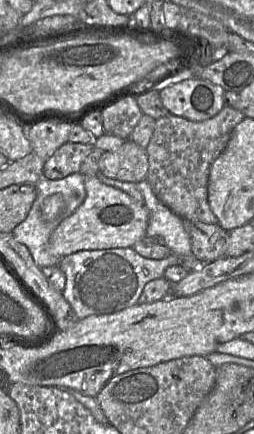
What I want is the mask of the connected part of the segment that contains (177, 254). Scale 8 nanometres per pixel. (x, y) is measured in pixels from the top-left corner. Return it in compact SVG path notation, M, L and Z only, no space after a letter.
M145 179L137 183L137 188L144 197L144 206L149 212L149 221L146 230L147 237L161 236L165 240L171 254L161 260L147 262L148 280L164 277L165 270L172 266L181 266L181 259L192 253L190 235L184 226L184 220L161 203L152 191L149 182Z

